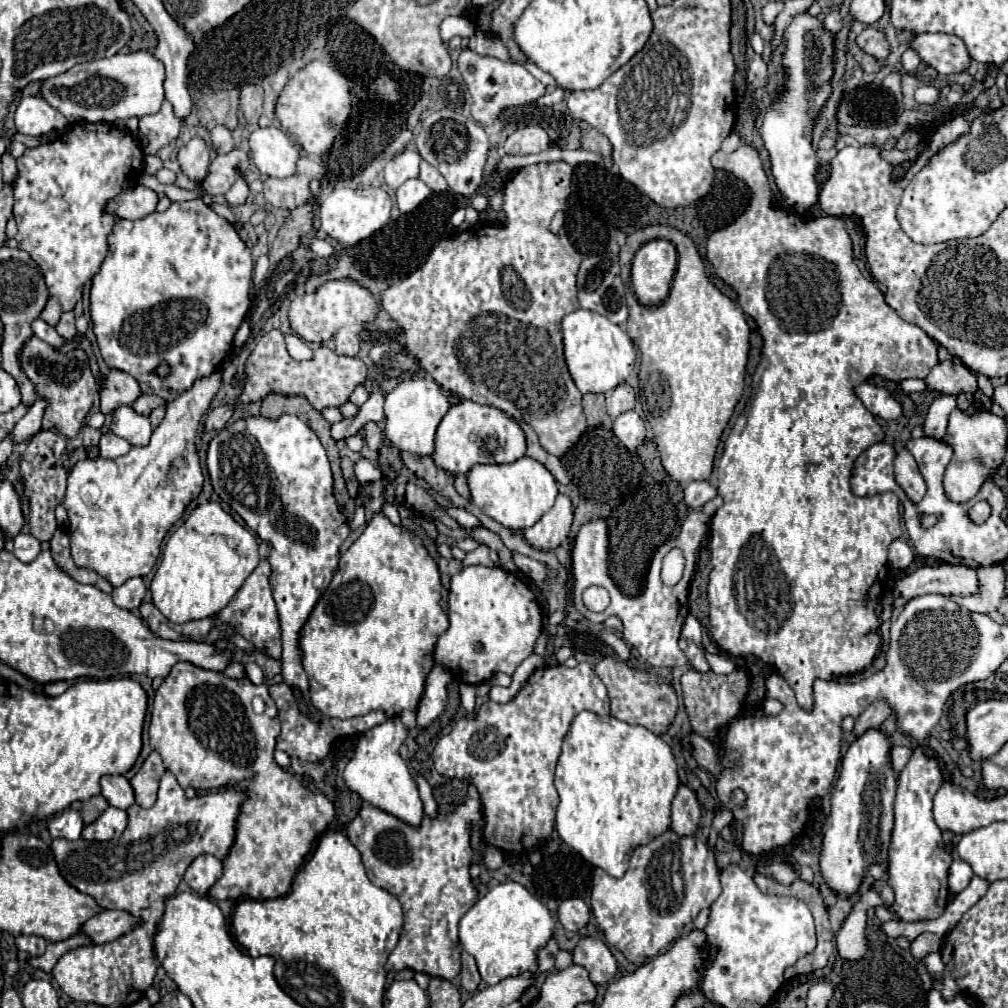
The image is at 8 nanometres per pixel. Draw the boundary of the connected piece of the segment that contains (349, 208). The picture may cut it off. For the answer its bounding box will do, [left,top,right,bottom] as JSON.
[319,186,391,246]

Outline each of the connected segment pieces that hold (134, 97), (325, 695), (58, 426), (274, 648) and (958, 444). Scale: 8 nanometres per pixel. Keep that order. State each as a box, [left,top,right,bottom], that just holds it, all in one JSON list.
[[41,52,165,124],[301,512,449,718],[21,336,99,438],[217,560,281,660],[943,408,1007,502]]

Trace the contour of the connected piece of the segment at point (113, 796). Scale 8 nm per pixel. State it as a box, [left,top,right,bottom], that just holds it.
[101,776,135,808]

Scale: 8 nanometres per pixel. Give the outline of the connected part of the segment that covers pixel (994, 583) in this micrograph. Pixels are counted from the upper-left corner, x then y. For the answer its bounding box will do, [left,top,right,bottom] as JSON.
[951,564,1005,614]

